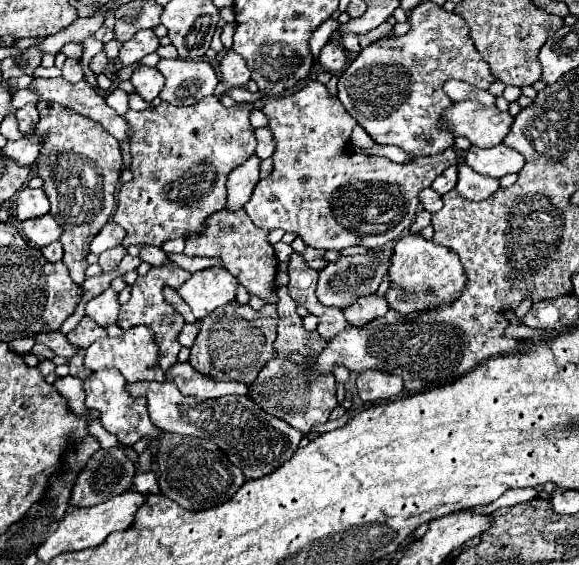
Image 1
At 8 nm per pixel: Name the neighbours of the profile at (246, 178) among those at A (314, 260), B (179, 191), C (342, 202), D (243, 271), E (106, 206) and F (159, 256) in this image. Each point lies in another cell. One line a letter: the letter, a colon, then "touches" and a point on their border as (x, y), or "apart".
A: apart
B: touches (228, 177)
C: touches (251, 194)
D: touches (234, 210)
E: apart
F: apart

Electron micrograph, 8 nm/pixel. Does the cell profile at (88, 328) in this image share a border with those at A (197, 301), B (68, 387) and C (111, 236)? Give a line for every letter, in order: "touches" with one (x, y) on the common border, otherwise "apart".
A: apart
B: apart
C: apart

